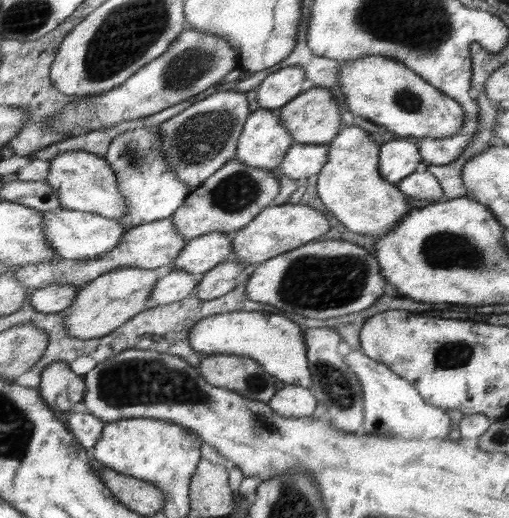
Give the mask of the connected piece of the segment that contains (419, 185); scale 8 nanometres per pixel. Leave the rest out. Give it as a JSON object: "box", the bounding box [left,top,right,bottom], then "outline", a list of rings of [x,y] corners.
{"box":[396,170,444,204],"outline":[[[416,170],[399,181],[396,185],[405,195],[408,195],[413,202],[421,204],[441,201],[444,193],[436,177],[431,172]]]}

